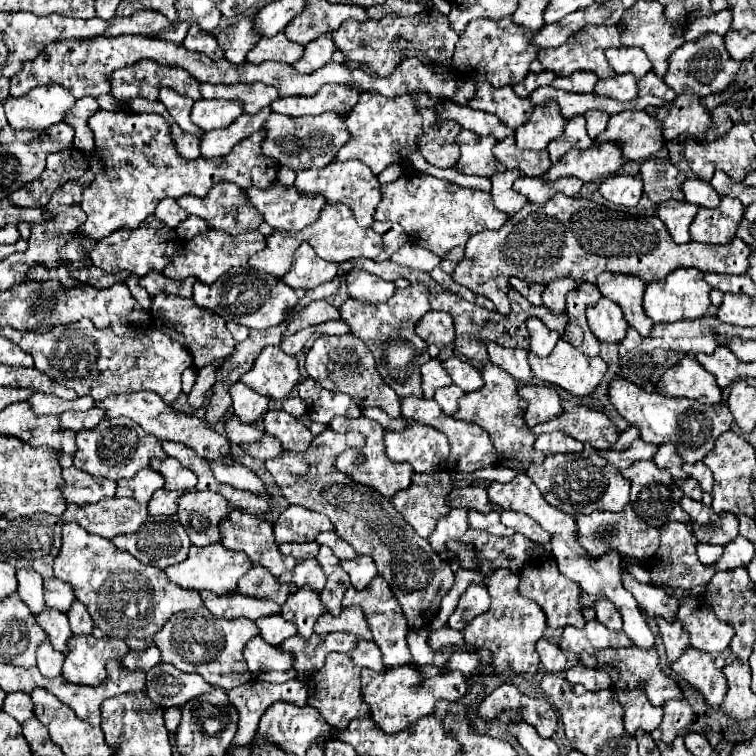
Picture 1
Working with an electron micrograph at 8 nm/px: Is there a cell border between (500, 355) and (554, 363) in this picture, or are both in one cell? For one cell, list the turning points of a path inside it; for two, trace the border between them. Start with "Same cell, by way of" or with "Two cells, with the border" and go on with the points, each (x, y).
Two cells, with the border (528, 349), (528, 361), (532, 375), (534, 376), (534, 380)

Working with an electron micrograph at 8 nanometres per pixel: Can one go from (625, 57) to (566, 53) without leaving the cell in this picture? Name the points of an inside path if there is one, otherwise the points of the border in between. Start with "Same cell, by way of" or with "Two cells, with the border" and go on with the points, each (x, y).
Two cells, with the border (616, 75), (615, 70), (613, 70), (613, 67), (609, 64), (609, 61), (605, 56), (605, 52), (606, 49), (617, 49), (622, 47)

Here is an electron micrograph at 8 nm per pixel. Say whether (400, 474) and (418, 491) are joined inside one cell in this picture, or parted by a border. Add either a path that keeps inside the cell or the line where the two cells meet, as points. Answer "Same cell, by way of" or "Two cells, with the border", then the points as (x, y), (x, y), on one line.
Two cells, with the border (390, 498), (396, 496), (399, 492), (402, 492), (403, 490), (407, 490), (407, 488), (411, 486), (412, 477), (414, 476), (414, 473)

